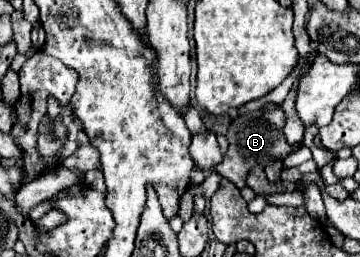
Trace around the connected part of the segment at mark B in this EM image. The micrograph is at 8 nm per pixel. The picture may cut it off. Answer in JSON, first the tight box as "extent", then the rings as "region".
{"extent":[216,105,302,187],"region":[[[276,105],[272,111],[266,113],[266,119],[262,119],[262,109],[238,115],[226,133],[228,139],[228,151],[222,159],[222,163],[216,167],[216,173],[222,177],[230,179],[236,187],[246,187],[246,177],[254,165],[266,167],[272,165],[274,161],[284,161],[290,153],[296,153],[302,145],[290,145],[284,137],[284,125],[286,125],[286,115],[282,105]]]}

